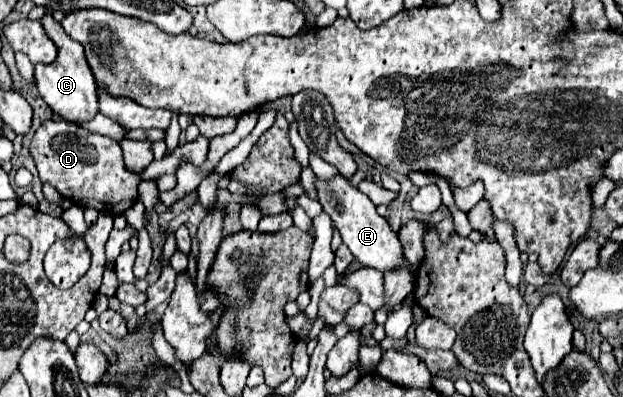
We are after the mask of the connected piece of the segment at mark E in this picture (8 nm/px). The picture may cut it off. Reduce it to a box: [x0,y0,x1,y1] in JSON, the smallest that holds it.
[314,175,406,271]

